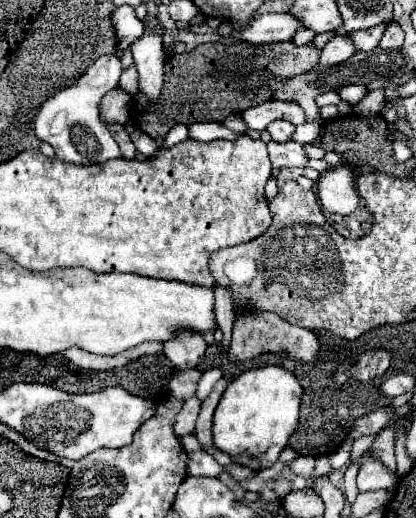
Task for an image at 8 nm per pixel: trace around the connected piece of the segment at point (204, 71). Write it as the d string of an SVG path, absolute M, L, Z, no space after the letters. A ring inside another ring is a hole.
M292 41L270 45L246 45L240 43L212 43L200 45L182 55L168 55L164 63L164 87L156 101L150 101L142 91L136 93L130 105L132 121L152 139L164 137L176 123L222 123L230 113L240 113L250 105L270 101L270 87L266 81L252 89L246 87L244 77L268 71L276 79L284 81L294 75L308 73L318 65L320 51L312 45L298 47Z

